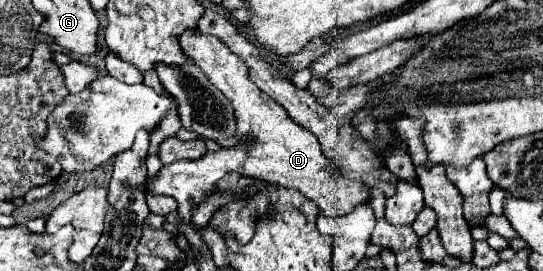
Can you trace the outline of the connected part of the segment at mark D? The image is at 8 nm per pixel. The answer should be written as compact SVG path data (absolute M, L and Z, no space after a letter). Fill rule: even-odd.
M184 32L180 36L180 46L184 54L202 68L206 78L222 94L226 94L230 104L234 104L234 136L244 138L234 148L222 148L220 152L206 152L202 158L196 160L172 162L170 166L162 166L156 178L146 178L144 182L146 194L164 194L172 196L178 202L178 212L182 216L182 224L178 228L186 234L192 246L206 248L206 244L200 240L200 234L196 232L196 226L190 222L190 210L214 192L214 186L220 178L232 172L284 188L298 188L306 198L314 200L318 204L318 212L326 216L348 214L354 206L370 200L370 192L362 182L352 182L346 176L332 176L328 172L328 166L332 168L332 164L322 154L318 138L306 128L292 122L288 112L250 80L246 64L236 54L232 54L228 46L224 46L214 36L204 36L200 32Z

